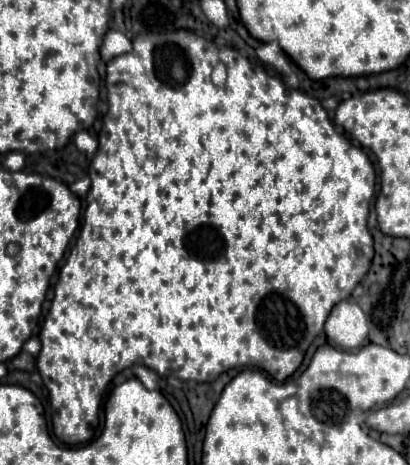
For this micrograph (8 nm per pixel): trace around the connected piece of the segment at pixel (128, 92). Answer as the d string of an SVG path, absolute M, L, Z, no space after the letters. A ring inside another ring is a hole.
M188 31L140 35L134 37L132 43L132 53L112 59L106 67L110 111L104 117L104 127L98 135L100 145L88 171L92 187L86 197L88 207L84 225L66 259L66 267L60 269L54 299L40 331L41 350L36 363L42 381L50 391L54 435L66 445L82 445L94 439L106 387L116 373L132 365L146 365L158 375L174 375L182 381L196 383L210 383L224 371L236 367L256 367L278 383L286 381L302 365L310 343L324 331L324 321L332 307L352 295L374 259L374 241L366 223L370 199L374 197L374 167L360 147L352 145L336 131L318 99L288 89L280 77L268 75L264 67L254 69L238 51L230 47L218 49L212 41ZM218 61L228 69L224 87L216 87L210 81L210 73Z

